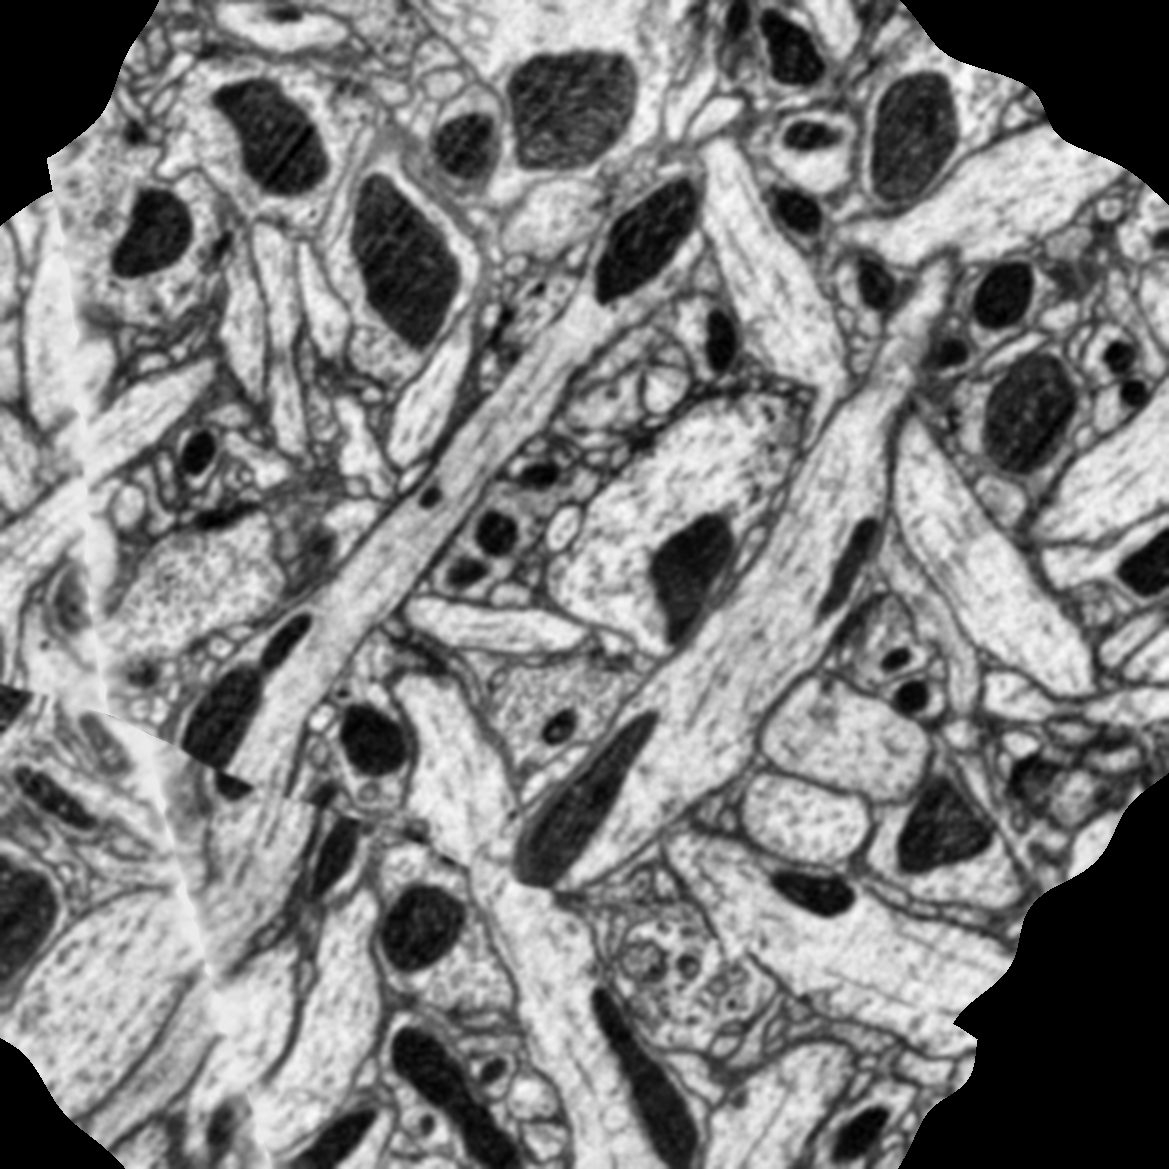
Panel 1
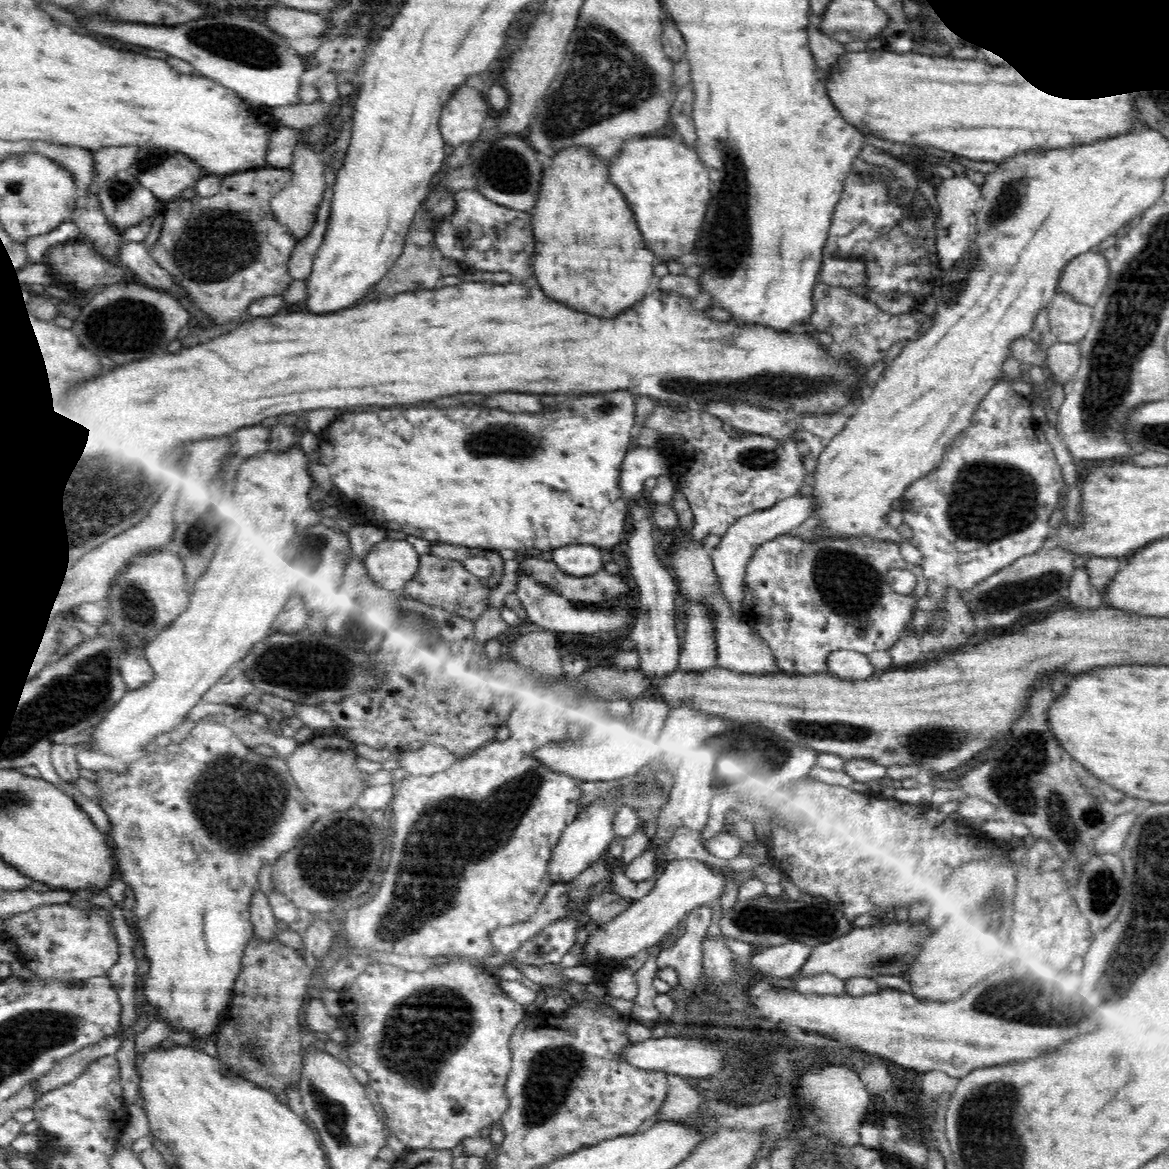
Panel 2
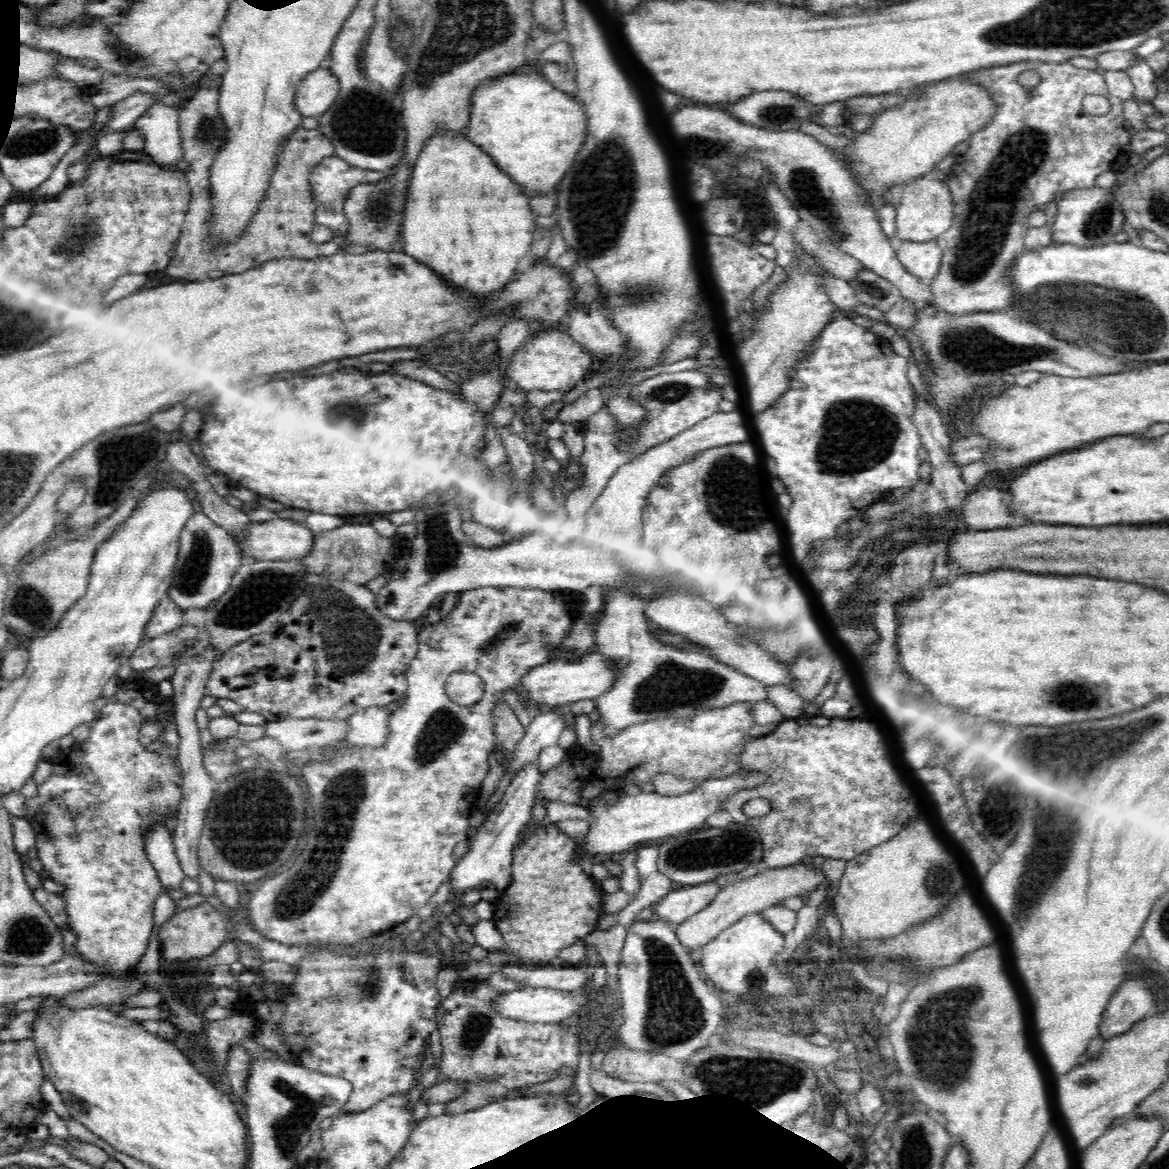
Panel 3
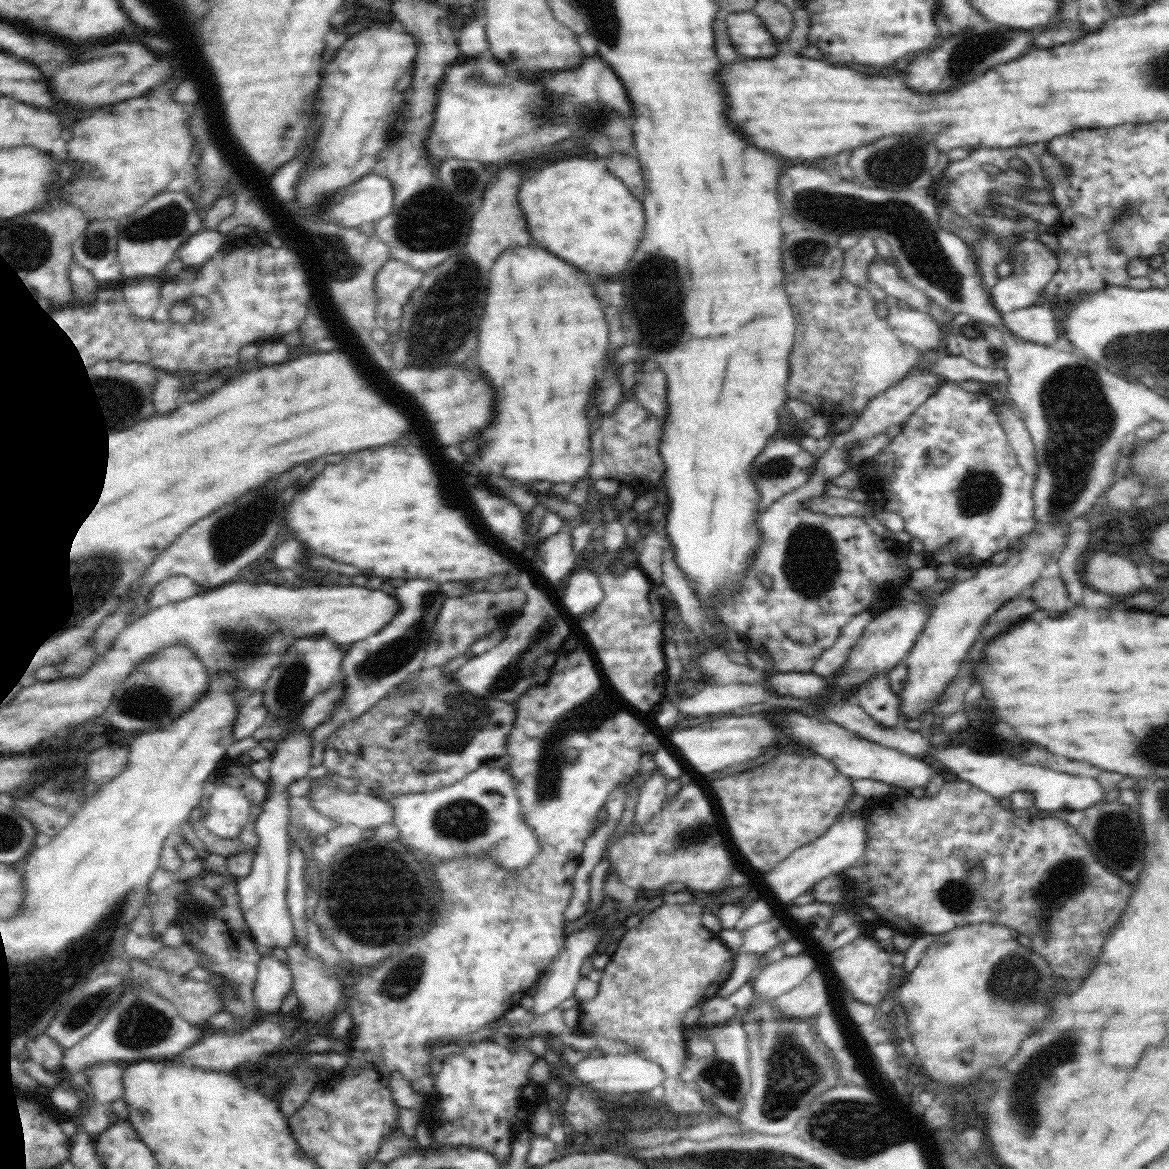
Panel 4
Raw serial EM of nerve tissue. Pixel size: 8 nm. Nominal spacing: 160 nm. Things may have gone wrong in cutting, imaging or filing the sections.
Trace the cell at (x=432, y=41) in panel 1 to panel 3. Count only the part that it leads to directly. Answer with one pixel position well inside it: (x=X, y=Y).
(x=159, y=849)

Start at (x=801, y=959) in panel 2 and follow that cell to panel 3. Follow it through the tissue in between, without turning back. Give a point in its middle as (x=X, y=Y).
(x=684, y=902)

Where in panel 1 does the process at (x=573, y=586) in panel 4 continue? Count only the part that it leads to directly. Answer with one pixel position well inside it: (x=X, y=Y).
(x=562, y=527)

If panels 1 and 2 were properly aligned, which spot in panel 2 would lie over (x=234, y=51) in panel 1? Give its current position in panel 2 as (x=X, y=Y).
(x=372, y=1113)

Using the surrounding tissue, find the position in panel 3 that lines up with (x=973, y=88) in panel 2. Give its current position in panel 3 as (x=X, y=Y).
(x=795, y=26)

